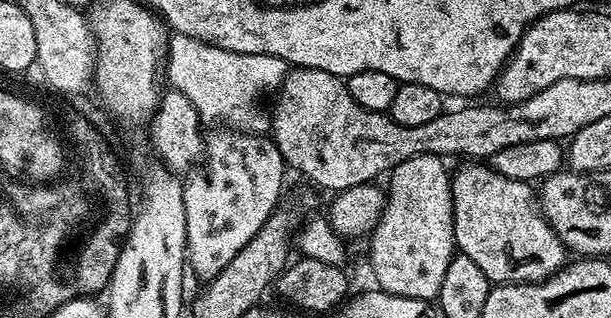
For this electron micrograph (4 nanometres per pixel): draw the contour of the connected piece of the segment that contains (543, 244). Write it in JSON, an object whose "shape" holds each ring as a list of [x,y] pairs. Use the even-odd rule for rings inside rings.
{"shape":[[[481,161],[466,162],[464,167],[468,169],[469,175],[477,175],[477,179],[476,182],[469,179],[465,187],[457,187],[457,198],[453,200],[456,250],[460,254],[471,257],[471,261],[475,261],[479,269],[483,269],[490,284],[542,283],[544,279],[550,279],[556,271],[566,266],[567,249],[555,233],[555,229],[551,229],[551,225],[542,215],[538,196],[528,182],[501,176],[491,166]]]}

